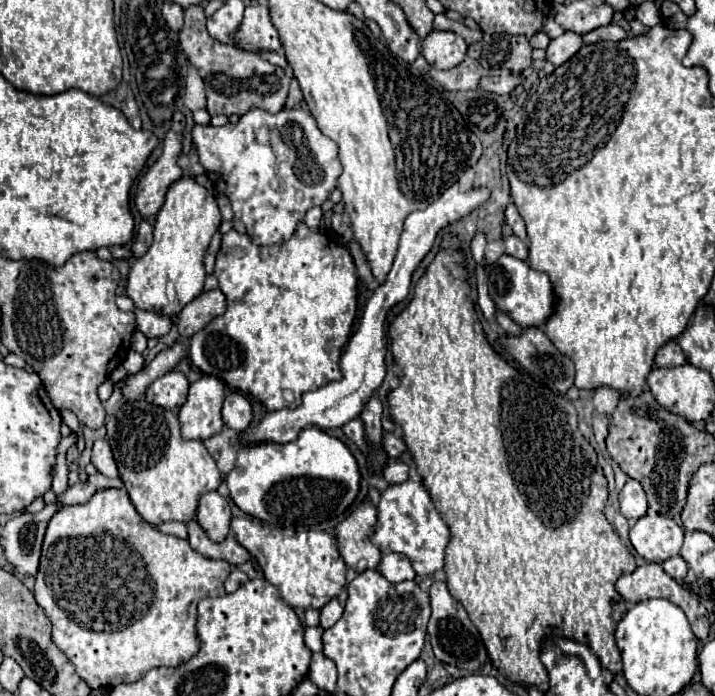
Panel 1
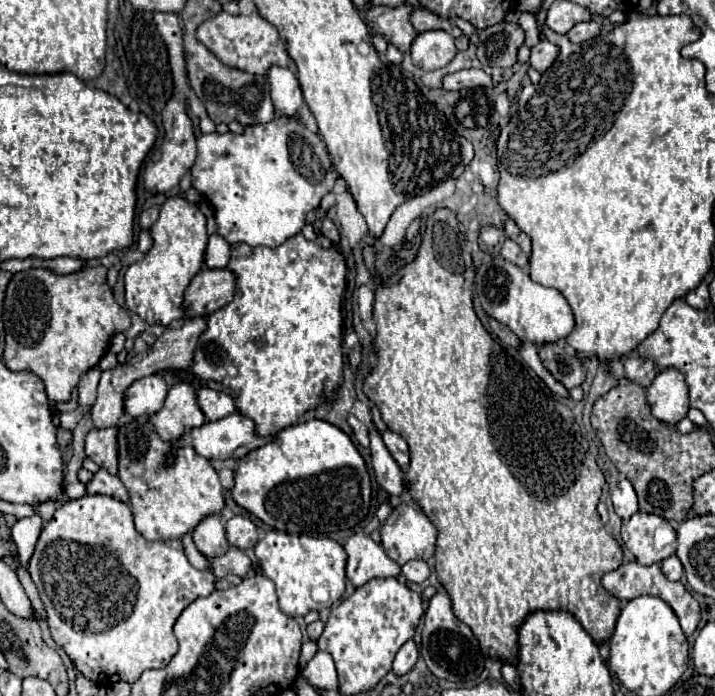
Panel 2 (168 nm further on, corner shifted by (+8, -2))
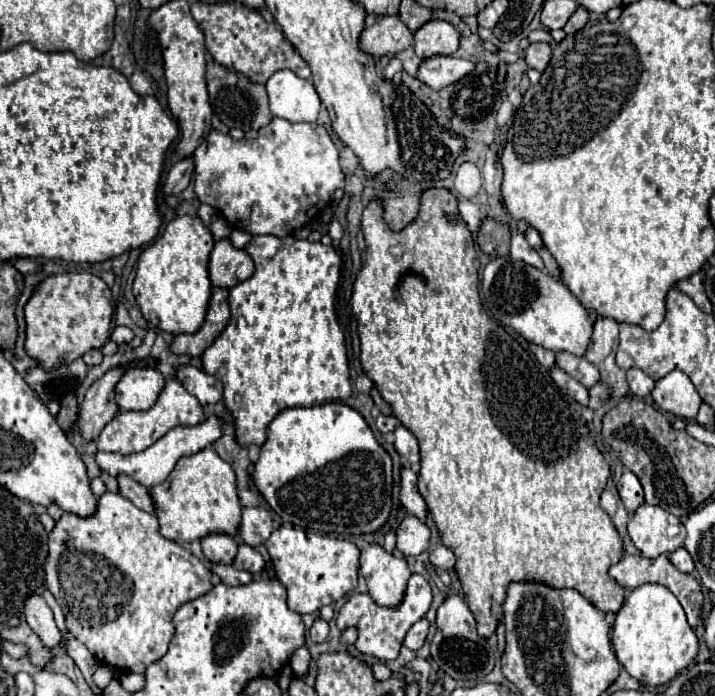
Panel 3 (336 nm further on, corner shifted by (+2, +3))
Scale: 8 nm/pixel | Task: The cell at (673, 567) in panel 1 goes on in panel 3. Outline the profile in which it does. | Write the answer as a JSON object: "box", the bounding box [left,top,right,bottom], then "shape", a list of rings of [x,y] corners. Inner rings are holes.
{"box":[670,547,694,573],"shape":[[[684,547],[676,549],[674,553],[670,553],[670,561],[672,561],[672,565],[674,565],[678,571],[682,571],[682,573],[692,573],[692,571],[694,571],[692,557],[690,557],[690,553],[688,553]]]}

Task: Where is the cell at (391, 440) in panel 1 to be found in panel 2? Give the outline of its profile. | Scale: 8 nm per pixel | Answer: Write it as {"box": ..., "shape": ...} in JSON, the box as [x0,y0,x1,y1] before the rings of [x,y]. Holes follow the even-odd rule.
{"box":[382,430,410,472],"shape":[[[390,430],[382,432],[382,440],[384,440],[386,448],[390,450],[392,458],[394,458],[394,460],[400,464],[400,468],[406,472],[406,470],[408,470],[408,464],[410,464],[410,456],[408,456],[408,444],[406,444],[406,440],[404,440],[400,434],[390,432]]]}

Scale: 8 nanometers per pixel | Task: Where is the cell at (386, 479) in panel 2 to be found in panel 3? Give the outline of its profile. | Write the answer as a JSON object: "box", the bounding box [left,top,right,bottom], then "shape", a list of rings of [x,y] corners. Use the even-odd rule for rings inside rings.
{"box":[400,465,428,519],"shape":[[[402,465],[400,469],[400,501],[410,515],[416,515],[420,519],[428,515],[426,503],[416,487],[416,473],[408,465]]]}

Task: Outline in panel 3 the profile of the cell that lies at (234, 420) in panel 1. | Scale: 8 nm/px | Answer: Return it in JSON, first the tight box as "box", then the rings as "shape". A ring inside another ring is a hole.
{"box":[178,365,222,405],"shape":[[[182,365],[178,369],[178,379],[200,401],[200,405],[216,405],[218,401],[222,401],[222,383],[214,375],[208,375],[192,365]]]}

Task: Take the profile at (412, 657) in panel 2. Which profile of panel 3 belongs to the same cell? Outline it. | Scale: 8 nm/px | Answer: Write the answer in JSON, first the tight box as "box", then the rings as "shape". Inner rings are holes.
{"box":[404,619,428,651],"shape":[[[420,619],[420,621],[414,623],[414,625],[410,627],[410,631],[406,633],[406,637],[404,637],[404,647],[412,649],[412,651],[418,651],[418,649],[424,645],[424,641],[426,641],[426,633],[428,633],[428,621],[426,621],[426,619]]]}

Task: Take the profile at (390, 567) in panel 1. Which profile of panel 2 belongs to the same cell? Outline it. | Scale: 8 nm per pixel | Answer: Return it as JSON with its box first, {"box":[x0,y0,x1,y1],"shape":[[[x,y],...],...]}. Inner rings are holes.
{"box":[402,560,430,582],"shape":[[[412,560],[402,566],[402,576],[410,582],[424,582],[430,576],[430,566],[424,560]]]}

